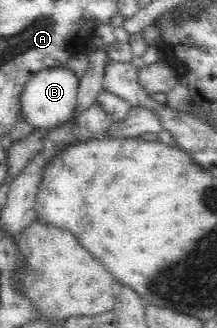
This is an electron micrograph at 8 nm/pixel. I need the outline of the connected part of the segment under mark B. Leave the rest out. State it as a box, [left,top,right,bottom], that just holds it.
[19,66,79,129]

